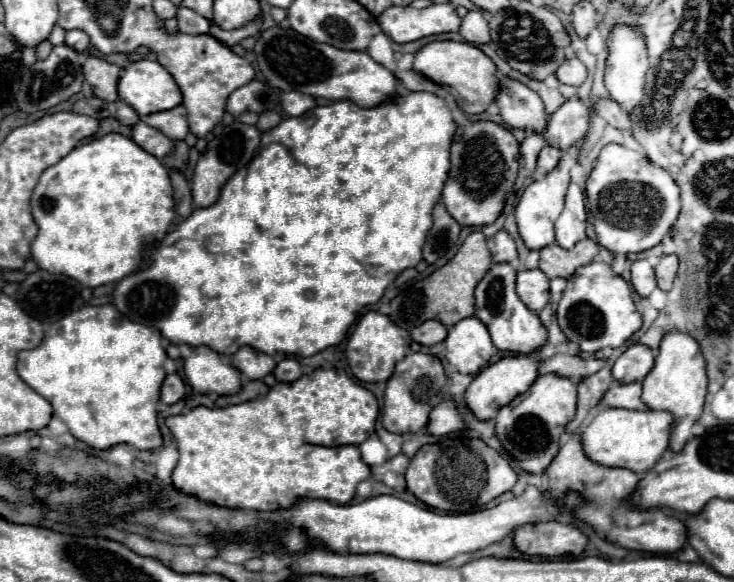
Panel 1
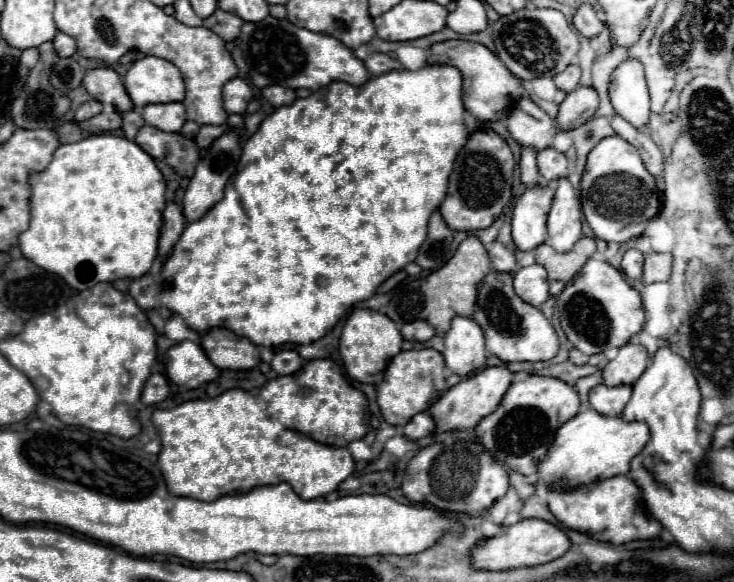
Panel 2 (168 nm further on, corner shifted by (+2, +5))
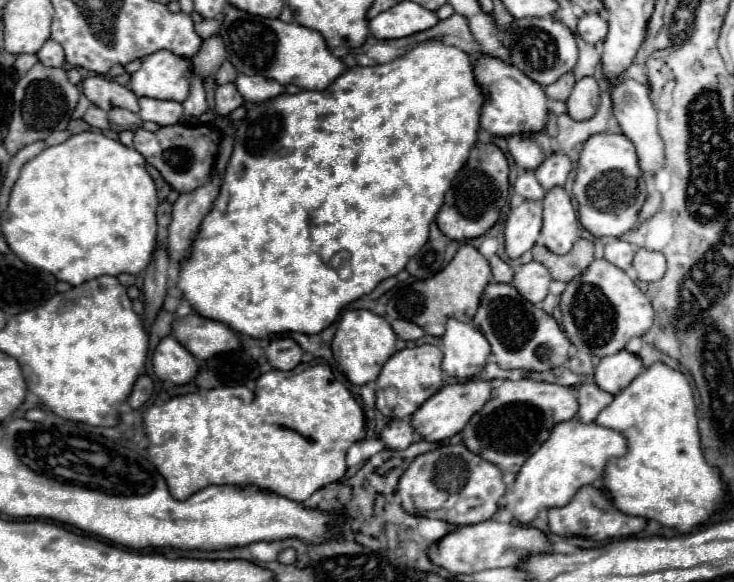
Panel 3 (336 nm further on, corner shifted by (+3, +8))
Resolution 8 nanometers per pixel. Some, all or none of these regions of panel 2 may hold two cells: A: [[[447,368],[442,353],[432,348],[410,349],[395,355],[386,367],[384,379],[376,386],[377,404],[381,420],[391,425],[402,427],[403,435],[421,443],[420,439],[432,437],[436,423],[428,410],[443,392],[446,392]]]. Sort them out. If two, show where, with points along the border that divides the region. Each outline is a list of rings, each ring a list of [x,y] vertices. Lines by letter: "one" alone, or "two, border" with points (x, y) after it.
A: two, border (427, 412), (417, 412), (401, 426)

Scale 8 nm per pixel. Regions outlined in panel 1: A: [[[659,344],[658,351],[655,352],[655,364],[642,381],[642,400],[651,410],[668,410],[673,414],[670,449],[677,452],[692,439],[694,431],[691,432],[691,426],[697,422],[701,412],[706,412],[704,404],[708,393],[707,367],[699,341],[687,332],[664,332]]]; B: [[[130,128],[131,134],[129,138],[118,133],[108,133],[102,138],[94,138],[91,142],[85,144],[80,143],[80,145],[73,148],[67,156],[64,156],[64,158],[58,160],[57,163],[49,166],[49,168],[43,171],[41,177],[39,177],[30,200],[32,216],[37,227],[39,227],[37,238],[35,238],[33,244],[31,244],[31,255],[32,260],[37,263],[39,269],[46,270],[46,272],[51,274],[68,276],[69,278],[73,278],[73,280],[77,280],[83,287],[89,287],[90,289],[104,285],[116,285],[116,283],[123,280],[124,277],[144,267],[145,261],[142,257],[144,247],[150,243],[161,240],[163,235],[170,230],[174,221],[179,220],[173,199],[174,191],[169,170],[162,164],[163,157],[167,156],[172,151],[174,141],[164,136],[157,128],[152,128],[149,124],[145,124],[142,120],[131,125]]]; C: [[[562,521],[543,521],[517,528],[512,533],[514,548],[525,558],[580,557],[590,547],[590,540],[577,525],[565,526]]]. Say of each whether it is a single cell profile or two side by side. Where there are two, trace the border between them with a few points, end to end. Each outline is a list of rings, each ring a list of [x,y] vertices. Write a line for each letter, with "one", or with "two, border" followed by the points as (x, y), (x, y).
A: one
B: two, border (130, 136), (144, 149), (161, 159)
C: one

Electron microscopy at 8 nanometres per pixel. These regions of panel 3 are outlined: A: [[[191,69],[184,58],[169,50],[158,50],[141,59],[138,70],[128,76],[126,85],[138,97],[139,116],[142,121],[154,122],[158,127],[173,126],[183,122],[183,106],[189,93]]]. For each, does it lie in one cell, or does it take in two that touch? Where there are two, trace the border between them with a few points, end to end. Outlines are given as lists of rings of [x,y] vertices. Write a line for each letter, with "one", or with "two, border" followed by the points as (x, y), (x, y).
A: two, border (139, 99), (147, 96), (170, 99), (181, 103)

